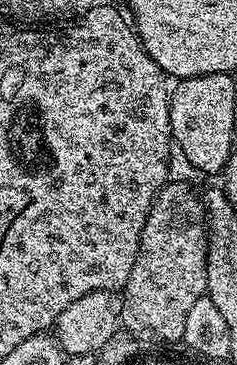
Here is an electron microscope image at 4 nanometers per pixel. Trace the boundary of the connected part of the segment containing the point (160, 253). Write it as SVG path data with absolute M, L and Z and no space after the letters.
M169 180L156 194L154 204L146 216L146 224L140 229L138 256L134 260L134 268L130 268L130 276L122 288L122 297L119 299L123 329L137 336L153 334L156 338L179 343L186 332L186 316L190 312L190 307L198 299L205 297L208 289L207 267L208 212L201 191L196 191L184 182Z

